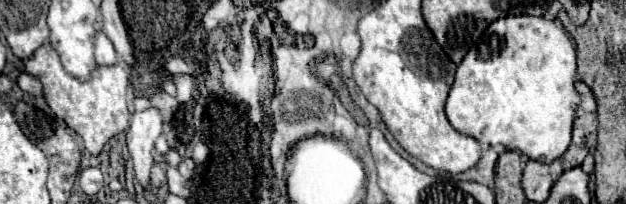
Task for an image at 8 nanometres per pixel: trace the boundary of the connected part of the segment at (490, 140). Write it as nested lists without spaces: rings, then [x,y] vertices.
[[[508,16],[494,20],[486,30],[486,40],[474,46],[460,66],[456,68],[454,84],[446,100],[448,122],[466,136],[476,138],[480,144],[502,144],[506,150],[520,150],[530,160],[550,164],[560,158],[570,146],[572,118],[580,104],[580,96],[574,88],[576,52],[562,26],[554,20],[536,16]]]

